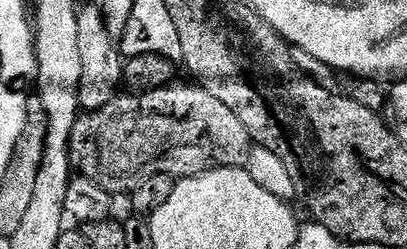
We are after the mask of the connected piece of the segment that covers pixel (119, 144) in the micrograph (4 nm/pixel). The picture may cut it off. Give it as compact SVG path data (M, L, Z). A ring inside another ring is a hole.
M170 85L144 93L121 93L97 111L82 114L69 137L69 162L72 170L83 178L102 185L112 185L116 179L129 179L132 175L171 175L174 180L215 167L240 167L249 157L251 140L243 121L211 93L199 85L177 87Z

